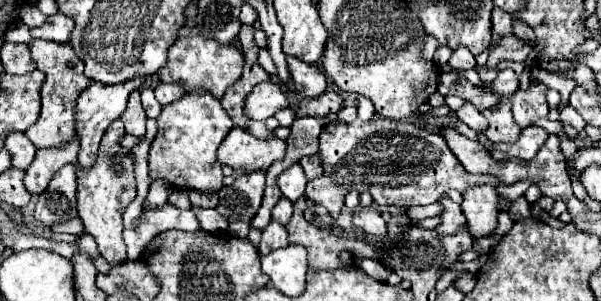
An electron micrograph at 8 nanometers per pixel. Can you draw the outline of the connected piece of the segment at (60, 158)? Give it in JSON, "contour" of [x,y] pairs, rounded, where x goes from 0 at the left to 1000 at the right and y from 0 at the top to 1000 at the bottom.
{"contour":[[[120,465],[106,492],[90,498],[63,498],[57,538],[43,565],[40,618],[50,645],[70,645],[77,618],[83,611],[83,591],[100,565],[106,545],[123,545],[123,525],[130,512],[130,465]]]}

